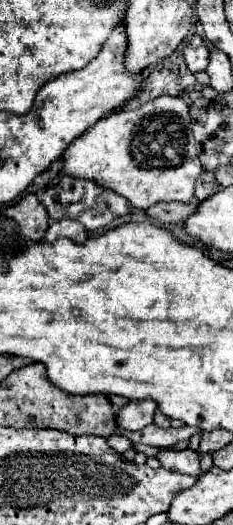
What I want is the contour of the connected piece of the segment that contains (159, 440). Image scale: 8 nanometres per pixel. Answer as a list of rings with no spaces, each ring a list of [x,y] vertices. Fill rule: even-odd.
[[[148,425],[148,427],[140,429],[140,431],[128,431],[128,429],[124,429],[122,435],[126,435],[132,443],[144,443],[144,445],[154,445],[154,447],[166,447],[168,449],[168,447],[172,447],[178,441],[190,439],[190,435],[194,435],[198,431],[200,429],[196,429],[196,427],[160,429],[156,425]]]

